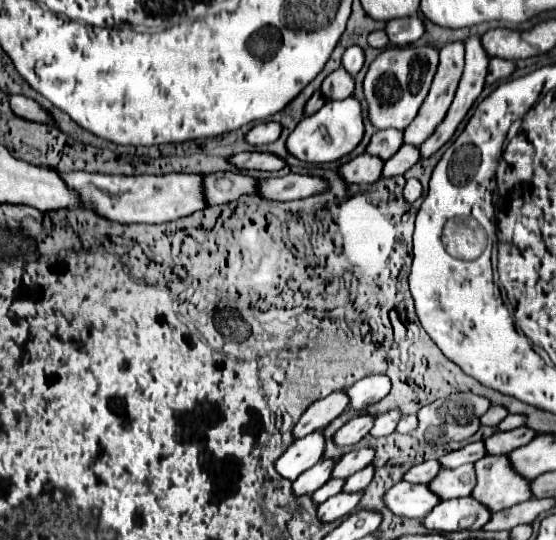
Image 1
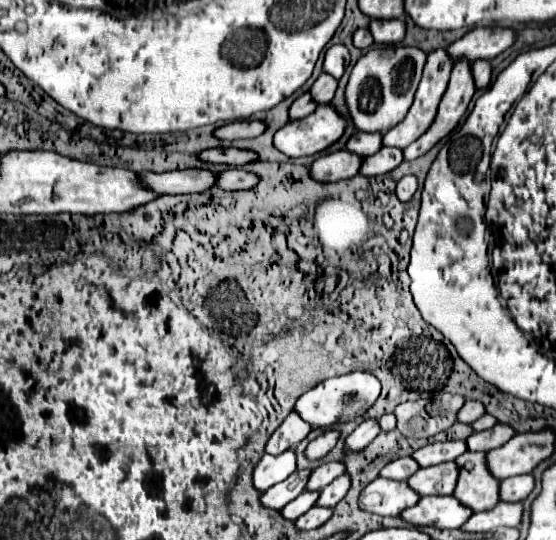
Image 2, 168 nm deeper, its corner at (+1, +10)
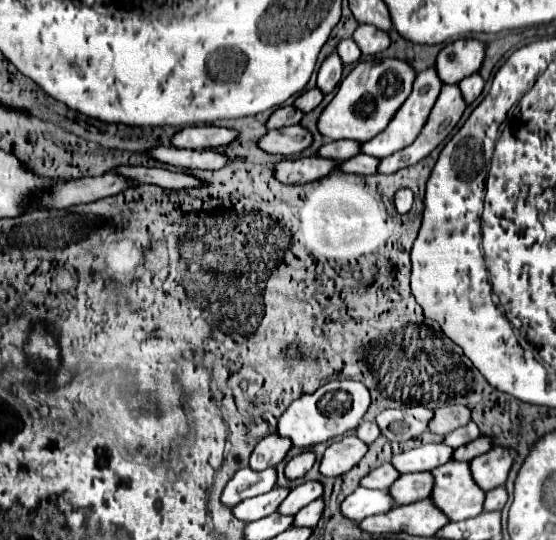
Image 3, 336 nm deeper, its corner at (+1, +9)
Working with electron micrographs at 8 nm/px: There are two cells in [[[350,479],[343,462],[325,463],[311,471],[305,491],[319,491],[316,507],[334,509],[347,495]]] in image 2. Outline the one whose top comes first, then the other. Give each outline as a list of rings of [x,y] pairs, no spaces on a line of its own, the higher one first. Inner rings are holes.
[[[329,462],[318,466],[311,471],[306,483],[305,491],[319,491],[328,487],[335,478],[345,474],[345,465],[343,462]]]
[[[345,473],[335,478],[328,487],[319,490],[318,499],[315,502],[316,507],[333,508],[344,499],[350,488],[351,478]]]

